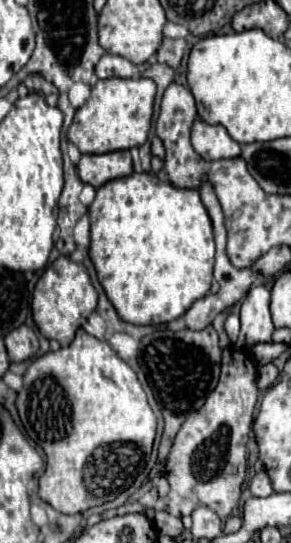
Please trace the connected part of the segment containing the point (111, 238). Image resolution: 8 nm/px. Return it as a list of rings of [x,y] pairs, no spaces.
[[[133,172],[97,190],[89,220],[89,258],[121,320],[143,326],[165,324],[181,318],[195,300],[209,294],[215,240],[197,190],[173,188],[155,174]]]

